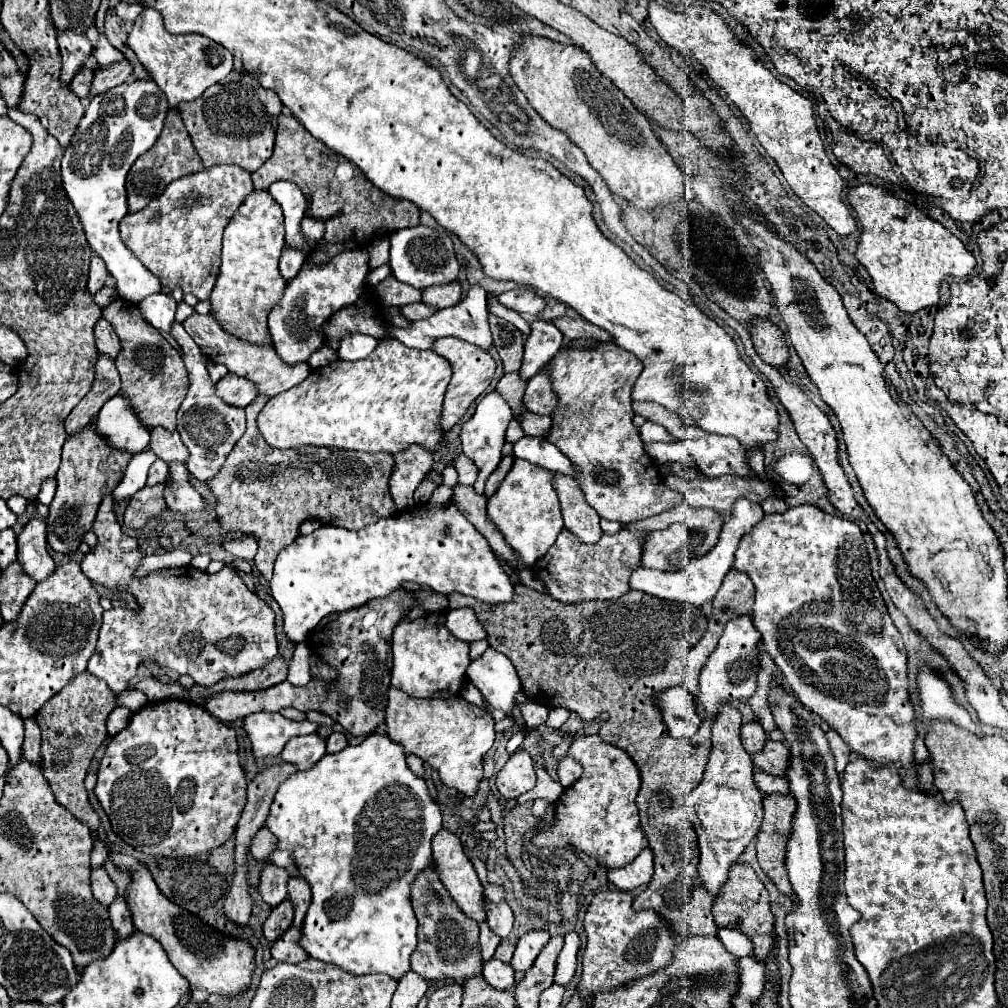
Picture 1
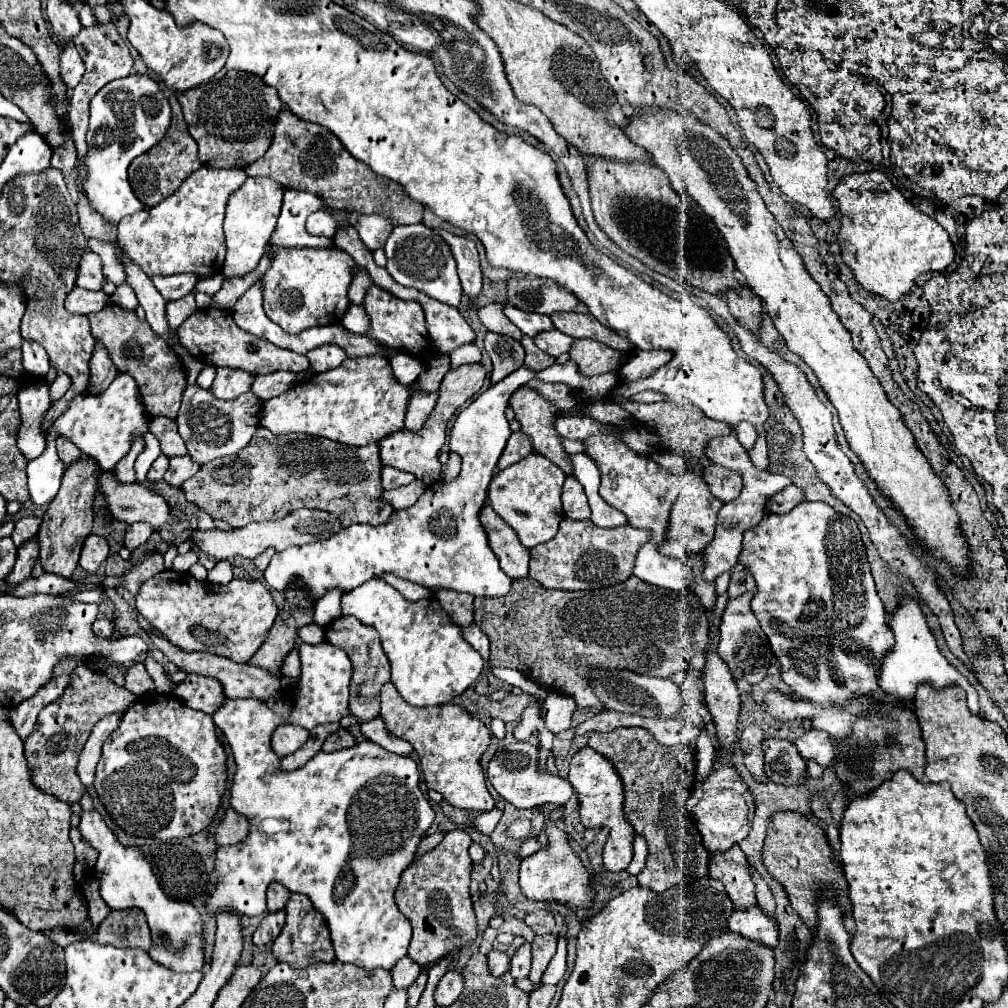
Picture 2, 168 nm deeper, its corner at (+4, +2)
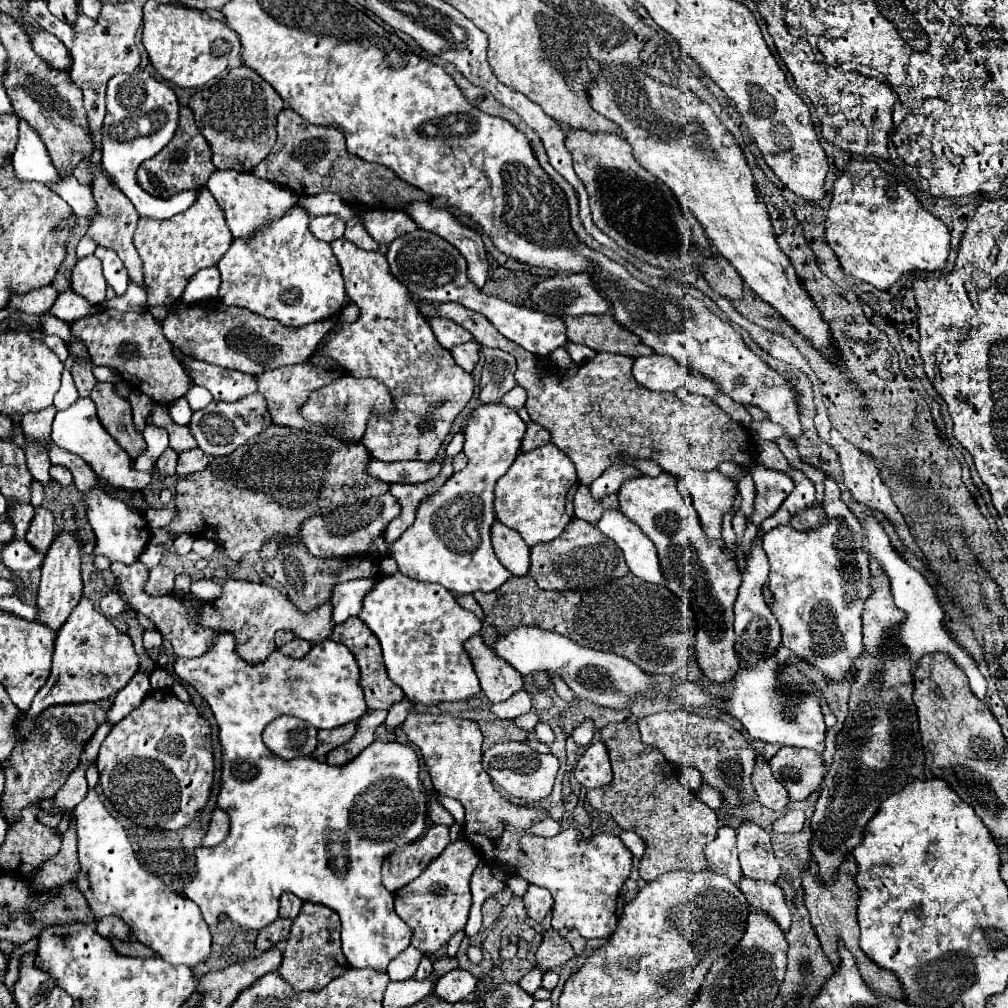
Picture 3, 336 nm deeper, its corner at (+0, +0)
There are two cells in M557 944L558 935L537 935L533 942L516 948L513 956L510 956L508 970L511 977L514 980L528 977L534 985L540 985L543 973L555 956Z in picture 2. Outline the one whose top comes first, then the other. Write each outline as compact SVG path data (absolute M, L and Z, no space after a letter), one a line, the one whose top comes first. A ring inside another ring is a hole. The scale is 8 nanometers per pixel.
M537 935L531 944L531 970L528 978L538 986L549 962L555 956L558 944L558 935Z
M529 942L523 943L521 947L513 951L513 956L510 956L509 973L515 979L522 979L528 977L531 970L531 944Z

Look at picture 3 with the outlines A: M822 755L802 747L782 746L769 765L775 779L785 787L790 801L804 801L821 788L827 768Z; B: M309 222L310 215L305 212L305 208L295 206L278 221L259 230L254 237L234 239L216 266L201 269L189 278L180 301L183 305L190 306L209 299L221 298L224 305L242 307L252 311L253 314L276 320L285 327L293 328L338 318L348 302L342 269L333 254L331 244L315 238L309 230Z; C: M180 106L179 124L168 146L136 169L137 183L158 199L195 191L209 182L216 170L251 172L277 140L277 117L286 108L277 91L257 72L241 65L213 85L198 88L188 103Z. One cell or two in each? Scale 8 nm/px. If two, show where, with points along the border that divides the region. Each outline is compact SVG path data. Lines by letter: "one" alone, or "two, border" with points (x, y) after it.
A: one
B: two, border (216, 266), (219, 272), (218, 297)
C: two, border (189, 106), (188, 108), (193, 115), (196, 127), (210, 148), (210, 160), (216, 169)

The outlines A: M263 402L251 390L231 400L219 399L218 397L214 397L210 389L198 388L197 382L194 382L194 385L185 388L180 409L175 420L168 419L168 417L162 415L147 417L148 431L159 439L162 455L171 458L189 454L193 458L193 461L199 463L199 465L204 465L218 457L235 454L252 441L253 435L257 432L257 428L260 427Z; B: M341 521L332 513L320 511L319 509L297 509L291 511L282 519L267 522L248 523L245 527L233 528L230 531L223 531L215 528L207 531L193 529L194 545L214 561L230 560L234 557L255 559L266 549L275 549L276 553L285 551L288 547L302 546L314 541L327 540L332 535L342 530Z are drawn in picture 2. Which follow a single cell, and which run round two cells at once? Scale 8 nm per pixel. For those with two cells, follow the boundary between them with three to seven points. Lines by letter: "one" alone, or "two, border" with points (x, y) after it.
A: two, border (175, 420), (178, 433), (188, 453)
B: one

